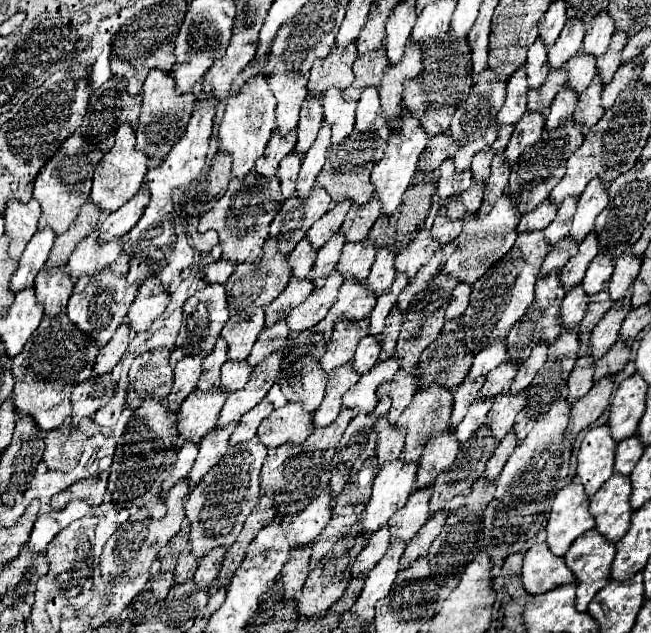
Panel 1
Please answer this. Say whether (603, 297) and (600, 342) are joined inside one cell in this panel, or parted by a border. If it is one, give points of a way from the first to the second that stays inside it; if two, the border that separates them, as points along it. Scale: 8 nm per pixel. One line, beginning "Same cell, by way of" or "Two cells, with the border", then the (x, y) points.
Two cells, with the border (589, 343), (593, 329), (612, 307), (612, 303)

